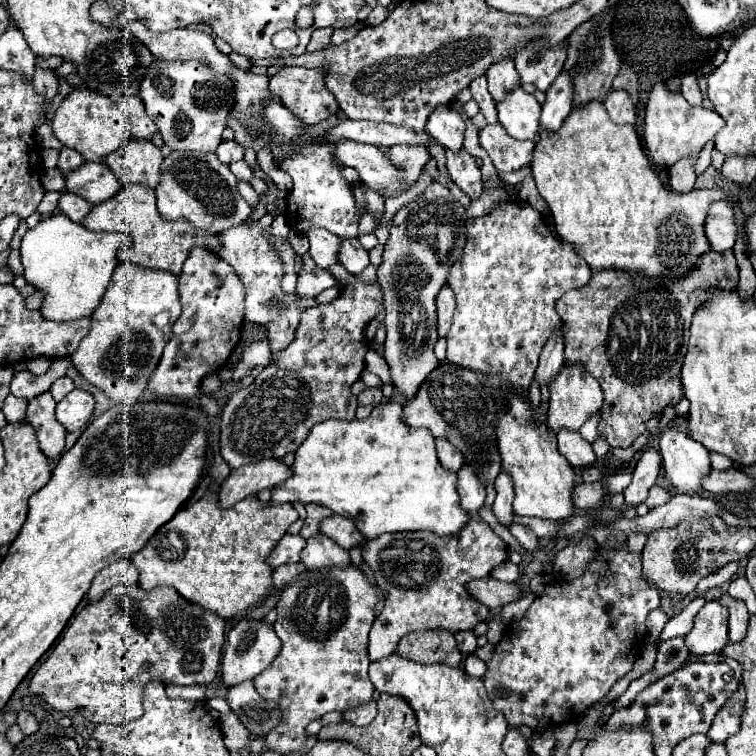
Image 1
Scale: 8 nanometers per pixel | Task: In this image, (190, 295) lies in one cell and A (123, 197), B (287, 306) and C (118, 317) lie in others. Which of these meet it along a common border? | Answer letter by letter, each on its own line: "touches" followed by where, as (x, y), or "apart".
A: touches (189, 252)
B: touches (238, 278)
C: touches (171, 331)

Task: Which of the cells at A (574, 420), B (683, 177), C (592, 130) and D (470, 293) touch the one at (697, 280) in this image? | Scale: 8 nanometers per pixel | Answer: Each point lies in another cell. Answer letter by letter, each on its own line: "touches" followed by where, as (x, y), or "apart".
A: touches (593, 377)
B: apart
C: touches (652, 276)
D: touches (565, 293)

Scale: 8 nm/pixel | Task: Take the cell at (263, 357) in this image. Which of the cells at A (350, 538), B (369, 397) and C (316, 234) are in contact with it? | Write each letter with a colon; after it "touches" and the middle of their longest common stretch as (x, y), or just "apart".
A: apart
B: apart
C: apart

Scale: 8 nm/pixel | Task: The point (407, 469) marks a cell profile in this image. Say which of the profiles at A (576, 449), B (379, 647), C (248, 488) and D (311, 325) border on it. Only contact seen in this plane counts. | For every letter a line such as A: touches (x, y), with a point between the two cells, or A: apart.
A: apart
B: touches (429, 530)
C: touches (285, 479)
D: touches (318, 423)

